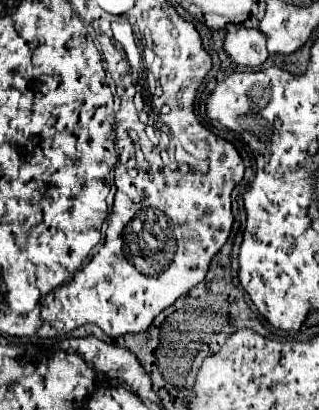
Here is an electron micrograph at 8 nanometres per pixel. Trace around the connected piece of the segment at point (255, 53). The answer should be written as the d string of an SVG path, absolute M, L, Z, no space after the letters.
M241 28L235 34L227 34L223 48L235 64L247 68L259 68L269 58L267 34L257 28Z

